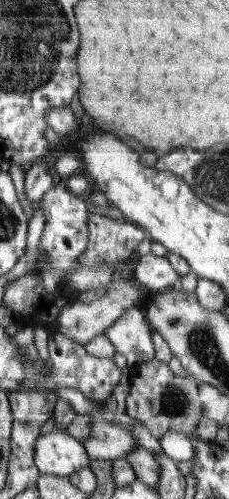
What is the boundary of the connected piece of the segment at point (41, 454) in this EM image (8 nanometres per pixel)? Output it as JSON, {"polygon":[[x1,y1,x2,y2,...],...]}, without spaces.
{"polygon":[[53,430,37,440,35,453,39,470,44,474,70,477,72,473,91,466,84,442,78,442,65,430]]}

